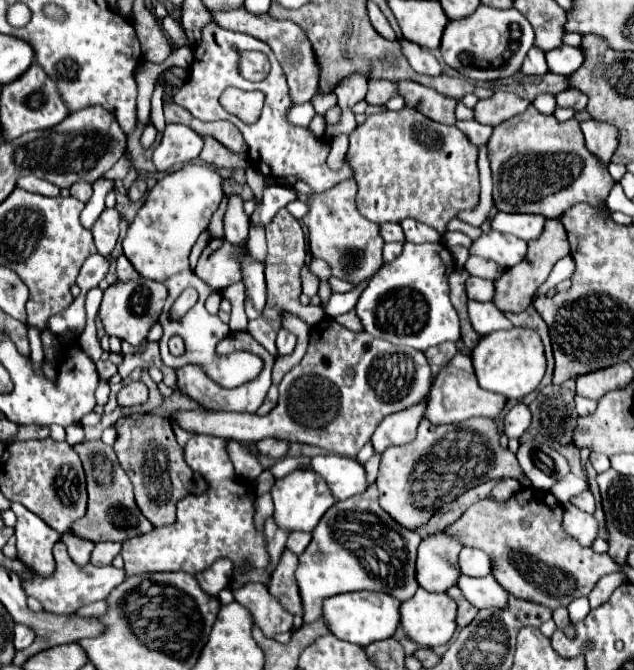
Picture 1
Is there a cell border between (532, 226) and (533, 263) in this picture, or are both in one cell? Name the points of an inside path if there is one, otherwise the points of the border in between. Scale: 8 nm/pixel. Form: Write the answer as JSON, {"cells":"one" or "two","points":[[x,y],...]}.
{"cells":"two","points":[[527,242],[533,241],[534,239],[540,237],[540,235],[543,233],[545,224],[549,220]]}

